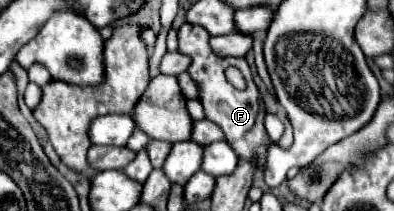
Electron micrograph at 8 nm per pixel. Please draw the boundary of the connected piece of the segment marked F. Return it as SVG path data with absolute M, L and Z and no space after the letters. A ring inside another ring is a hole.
M183 25L177 33L179 39L179 47L177 51L191 57L191 65L187 69L187 73L191 75L191 79L197 83L199 89L199 101L203 105L205 111L205 119L217 123L225 135L225 141L229 141L229 145L233 145L233 149L237 149L237 155L243 159L259 159L259 169L263 169L265 165L265 153L267 153L267 145L269 145L269 135L263 127L263 117L265 117L265 105L261 101L261 95L257 91L257 85L253 83L249 65L245 59L235 59L235 57L227 57L221 59L217 55L213 55L213 51L209 49L209 33L205 33L205 29L197 27L197 25ZM227 67L237 67L243 77L247 87L235 89L227 77L225 77L225 69Z

